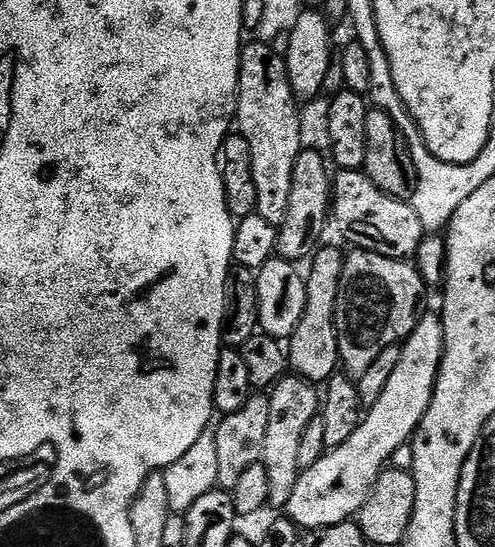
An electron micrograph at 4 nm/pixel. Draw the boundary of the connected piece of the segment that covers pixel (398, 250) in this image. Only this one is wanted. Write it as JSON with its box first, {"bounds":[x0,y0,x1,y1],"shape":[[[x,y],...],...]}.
{"bounds":[332,170,424,260],"shape":[[[338,170],[332,178],[332,222],[338,225],[342,238],[355,250],[376,252],[380,256],[410,260],[417,255],[418,245],[422,242],[424,231],[420,216],[416,216],[410,202],[401,202],[399,198],[388,196],[372,184],[372,180],[362,170]]]}

